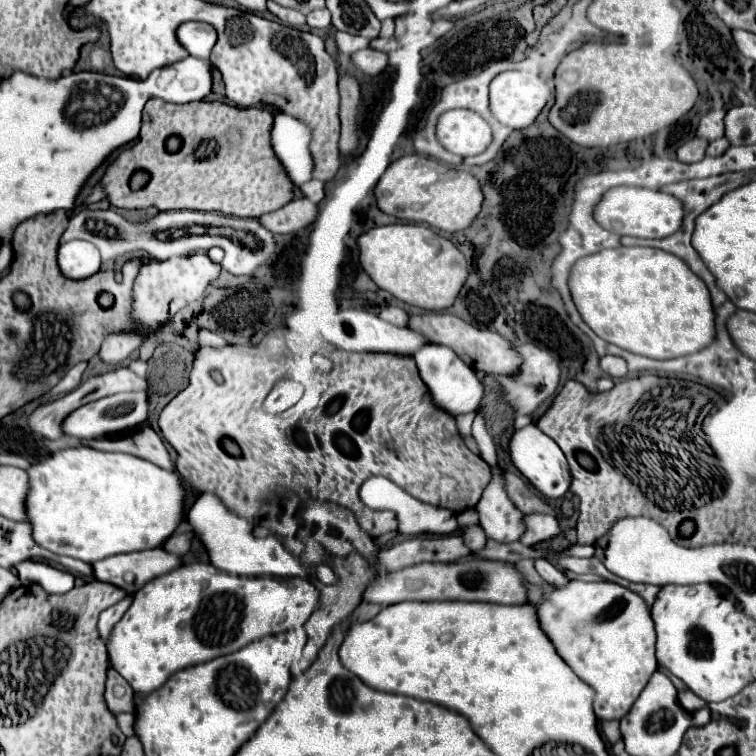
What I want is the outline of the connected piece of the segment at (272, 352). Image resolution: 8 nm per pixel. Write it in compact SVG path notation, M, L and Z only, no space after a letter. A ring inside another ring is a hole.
M278 327L268 333L260 345L252 347L202 347L196 353L190 385L164 407L158 425L164 439L178 451L176 471L180 471L180 477L192 491L216 493L228 509L234 513L238 513L238 509L242 513L244 509L246 517L250 517L250 505L252 511L256 511L254 517L272 517L284 511L284 499L290 499L294 507L306 499L330 501L350 509L360 528L372 538L392 533L398 527L392 511L374 511L360 501L360 487L372 475L384 475L408 495L436 507L446 507L454 513L476 507L484 487L492 479L488 463L464 445L454 417L434 405L412 357L390 353L348 353L326 343L320 335L310 335L304 343L298 343L292 335L284 335L284 327L282 335ZM212 369L222 373L224 383L216 383L210 377ZM280 379L302 383L306 393L292 409L270 415L262 409L262 403ZM228 441L234 441L240 447L238 455L226 451L224 445Z

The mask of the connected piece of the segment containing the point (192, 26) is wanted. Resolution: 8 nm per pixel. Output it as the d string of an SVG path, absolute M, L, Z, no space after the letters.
M188 21L178 27L178 41L188 49L190 55L206 59L216 45L216 29L208 23Z

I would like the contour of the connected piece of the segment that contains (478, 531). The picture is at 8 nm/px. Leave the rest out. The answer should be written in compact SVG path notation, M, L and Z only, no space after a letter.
M471 525L463 528L461 536L471 553L482 549L484 543L486 543L486 535L484 535L484 529L480 525Z

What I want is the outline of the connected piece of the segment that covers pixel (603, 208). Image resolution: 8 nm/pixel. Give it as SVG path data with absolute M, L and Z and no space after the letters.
M616 187L610 189L608 195L596 205L594 211L596 221L614 233L632 235L632 237L646 237L646 239L660 239L676 233L682 227L684 209L682 203L674 195L654 191L654 189L640 189L640 187Z

